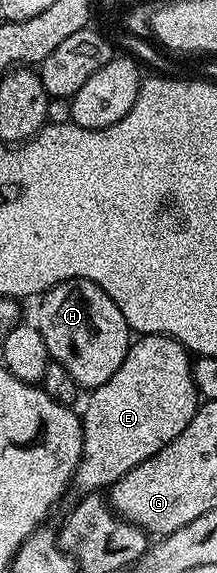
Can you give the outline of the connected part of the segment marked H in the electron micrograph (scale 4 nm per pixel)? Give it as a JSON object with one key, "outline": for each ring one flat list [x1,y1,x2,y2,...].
{"outline":[[79,277,53,285,41,294,41,301,36,324,40,335,44,335,51,362,64,367,83,390,92,391,108,383,116,375,116,367,124,363,132,344,132,330,120,315,120,307,96,283]]}

